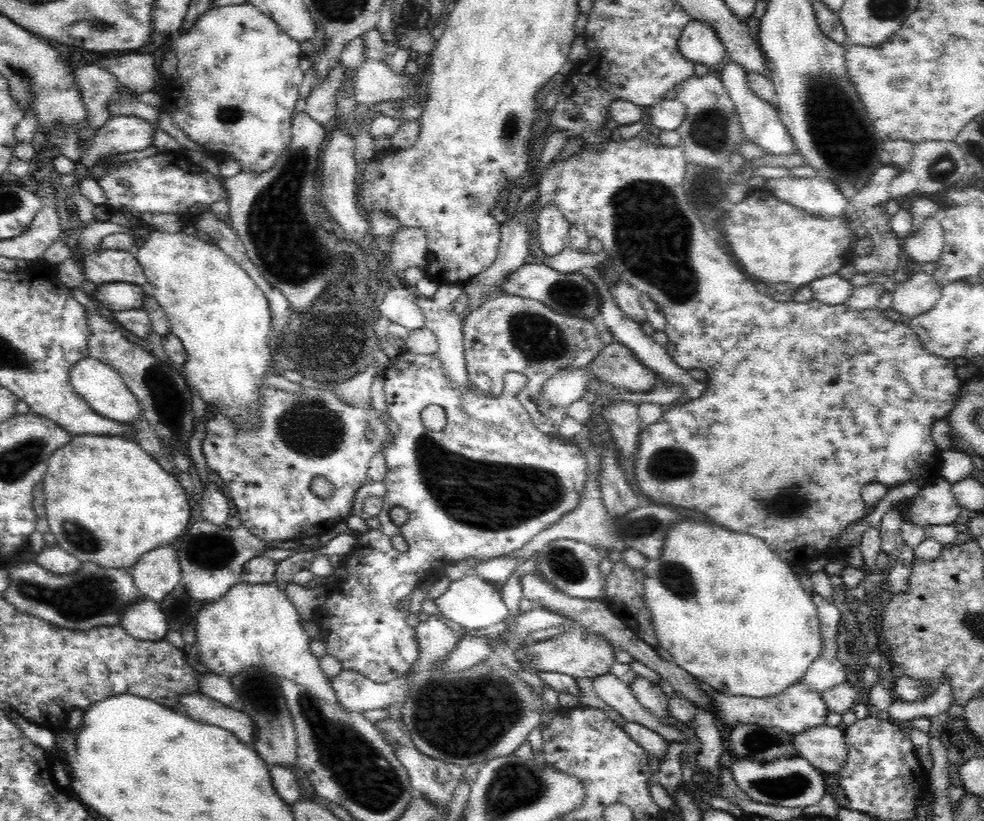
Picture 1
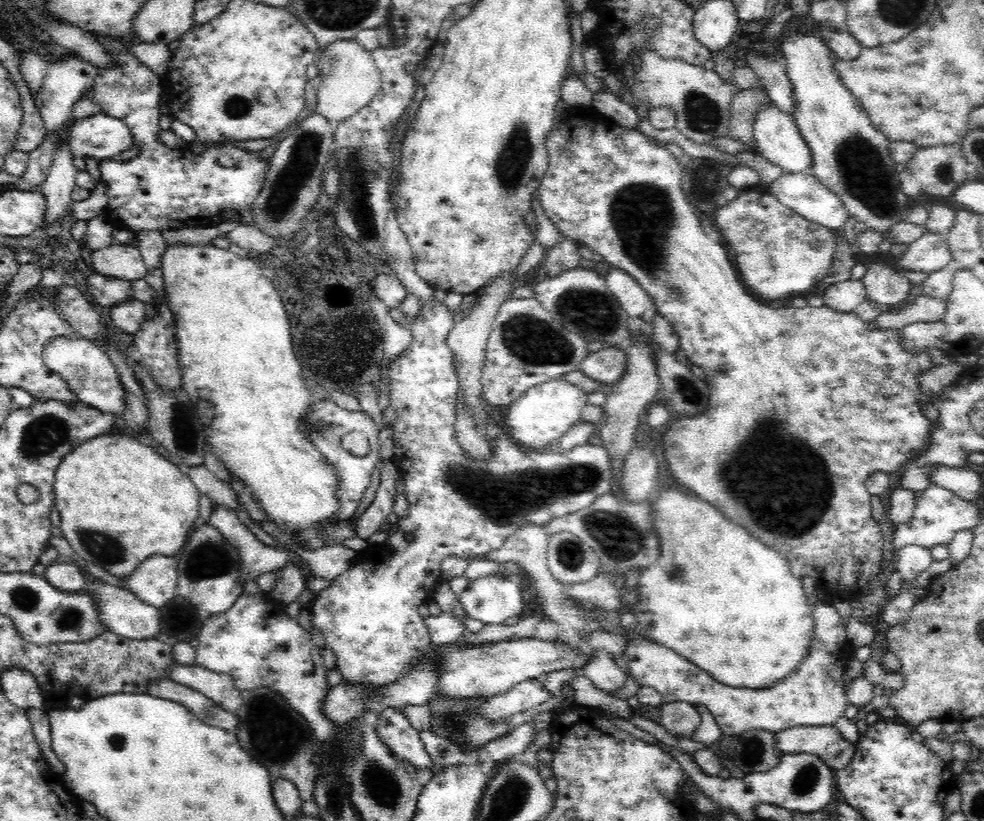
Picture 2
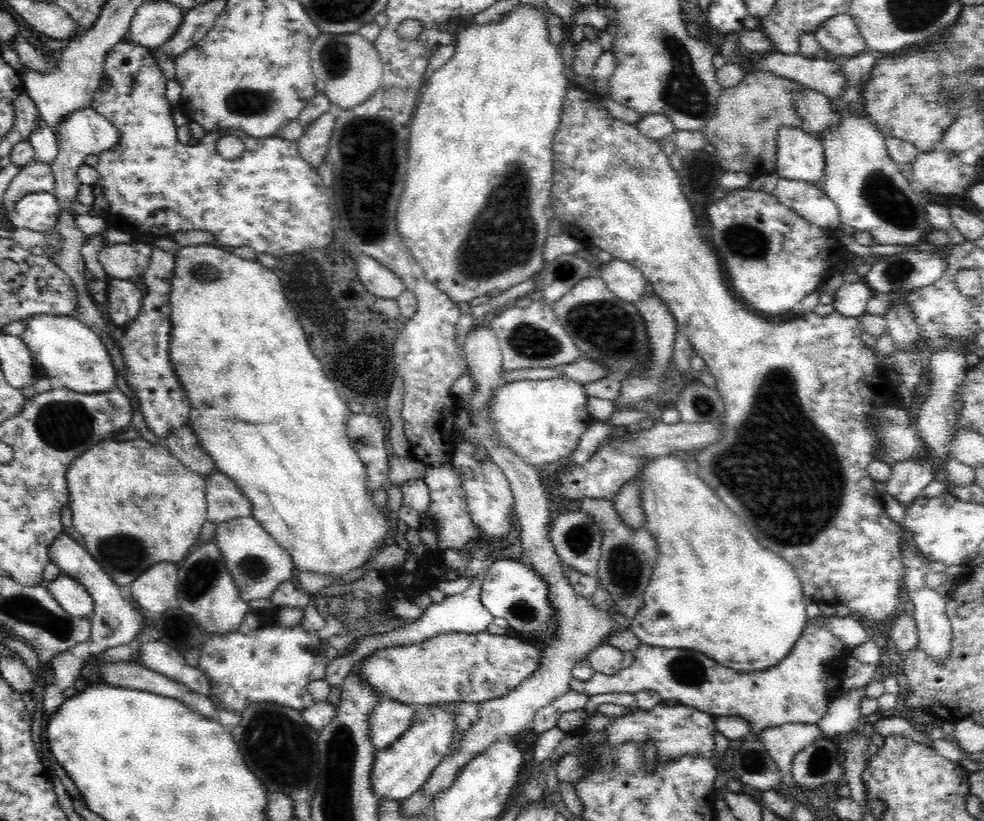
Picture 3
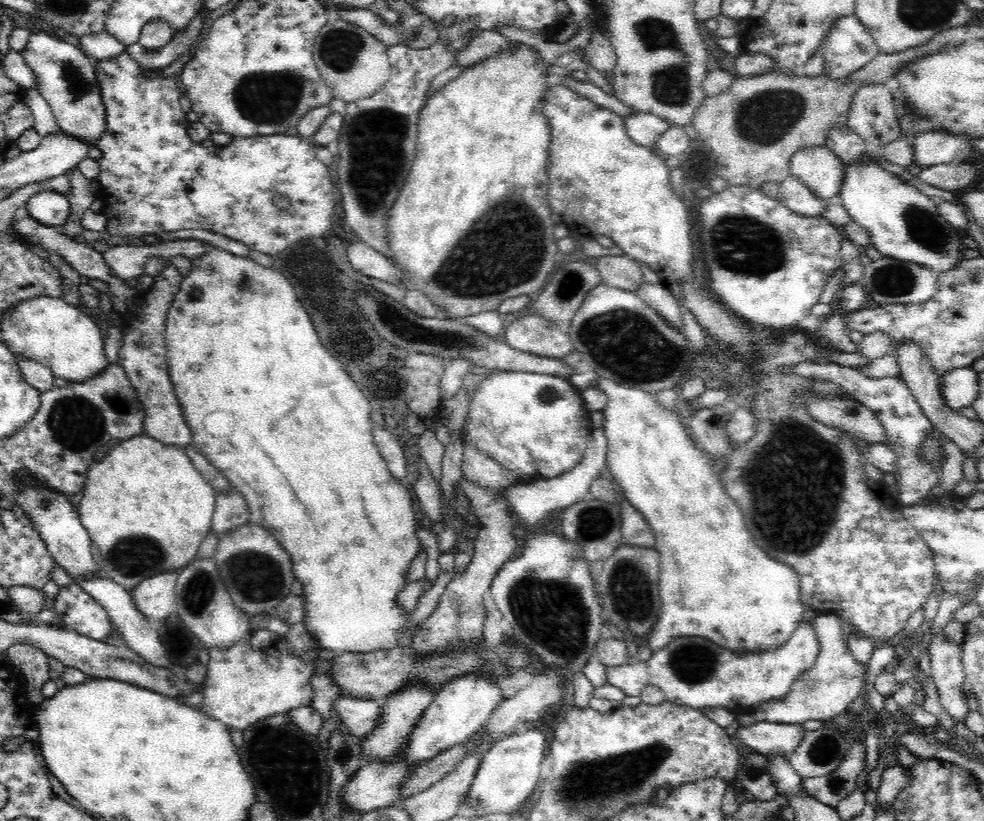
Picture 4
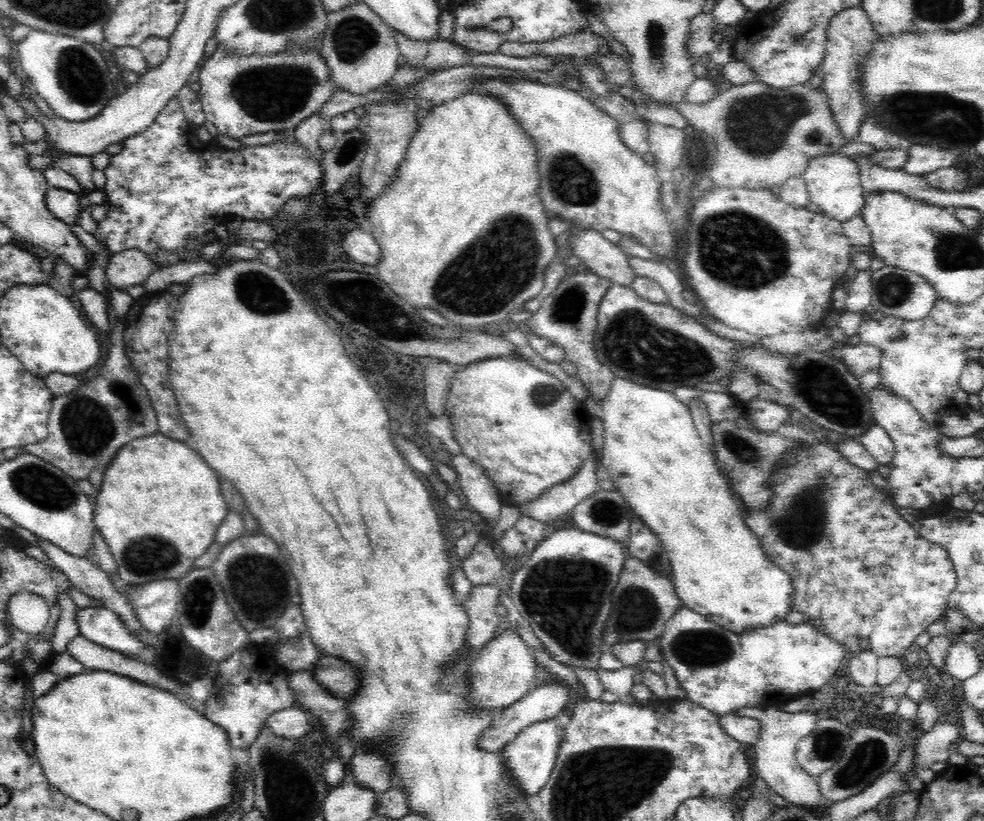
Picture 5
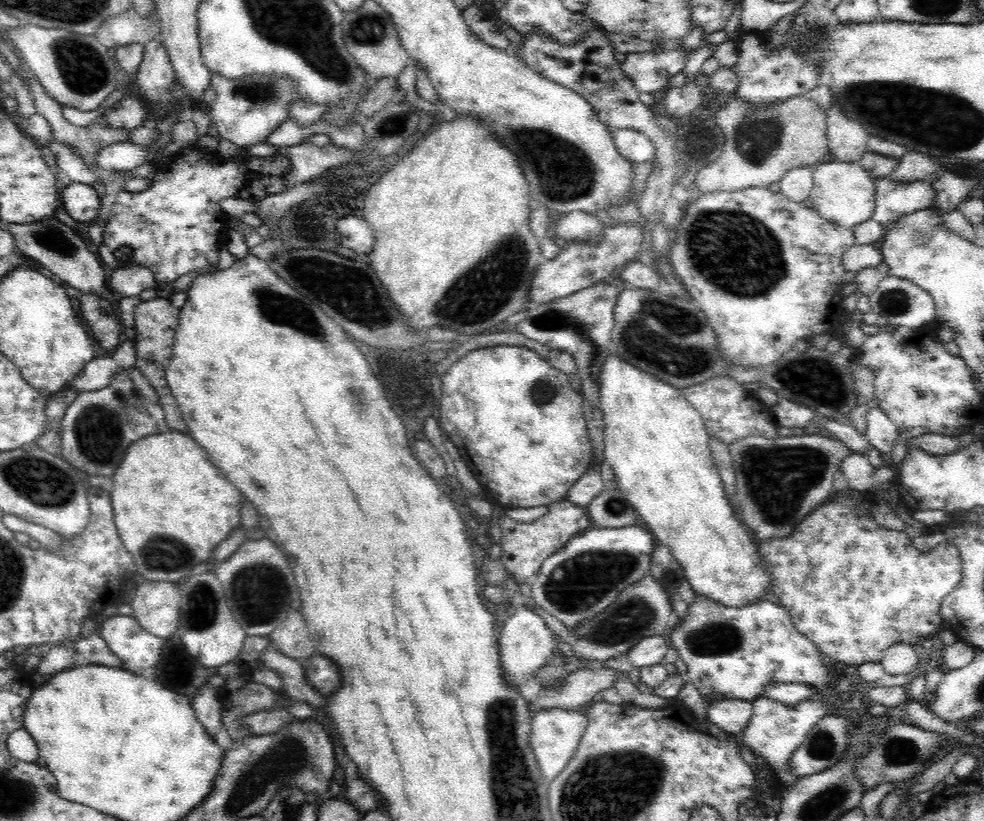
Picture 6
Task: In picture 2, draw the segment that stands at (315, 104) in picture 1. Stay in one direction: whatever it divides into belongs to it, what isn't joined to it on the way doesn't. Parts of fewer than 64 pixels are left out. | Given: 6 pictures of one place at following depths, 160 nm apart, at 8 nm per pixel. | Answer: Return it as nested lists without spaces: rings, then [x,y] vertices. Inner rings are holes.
[[[337,40],[325,46],[319,63],[320,86],[317,113],[331,124],[338,124],[367,106],[381,90],[381,72],[376,66],[372,53],[356,41]]]

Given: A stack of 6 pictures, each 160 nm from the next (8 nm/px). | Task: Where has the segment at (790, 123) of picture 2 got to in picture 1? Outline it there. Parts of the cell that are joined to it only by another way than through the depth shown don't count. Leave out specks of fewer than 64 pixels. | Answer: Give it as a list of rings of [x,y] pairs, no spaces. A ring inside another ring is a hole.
[[[727,60],[725,61],[723,71],[719,74],[720,79],[724,81],[726,91],[734,102],[742,131],[748,141],[756,143],[764,150],[764,153],[768,153],[768,155],[794,155],[798,152],[791,135],[788,133],[788,130],[785,129],[785,125],[780,119],[780,111],[776,108],[774,103],[766,102],[762,98],[754,95],[754,92],[750,89],[748,84],[748,72],[743,66]]]

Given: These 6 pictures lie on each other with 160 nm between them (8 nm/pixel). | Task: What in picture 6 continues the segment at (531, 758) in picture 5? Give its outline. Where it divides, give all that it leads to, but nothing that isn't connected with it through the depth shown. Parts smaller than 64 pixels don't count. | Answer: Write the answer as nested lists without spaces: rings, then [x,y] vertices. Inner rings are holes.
[[[540,710],[533,714],[532,732],[530,732],[530,747],[536,755],[536,761],[540,765],[540,770],[544,774],[546,781],[551,783],[566,768],[570,758],[576,754],[576,748],[582,740],[582,734],[586,732],[588,726],[588,716],[583,712],[561,710]]]

